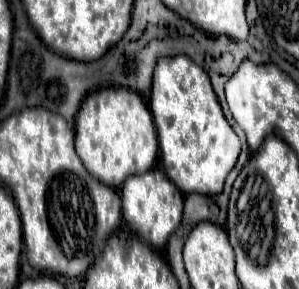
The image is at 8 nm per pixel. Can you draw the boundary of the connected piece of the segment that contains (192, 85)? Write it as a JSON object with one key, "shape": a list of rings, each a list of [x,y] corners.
{"shape":[[[173,56],[173,58],[159,58],[155,66],[153,76],[153,88],[151,88],[151,114],[159,136],[159,148],[161,148],[161,166],[163,172],[167,172],[167,178],[183,192],[183,194],[203,194],[203,196],[215,196],[223,192],[223,184],[227,174],[233,170],[235,160],[239,156],[241,144],[233,128],[223,116],[223,110],[219,106],[219,100],[211,88],[209,76],[201,66],[197,66],[189,56]]]}

